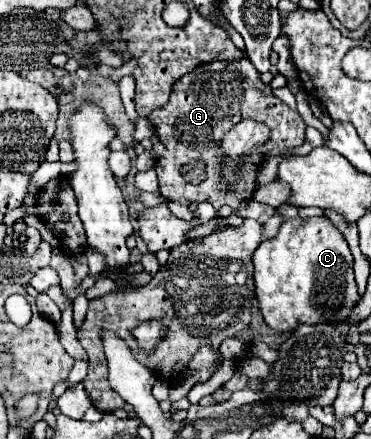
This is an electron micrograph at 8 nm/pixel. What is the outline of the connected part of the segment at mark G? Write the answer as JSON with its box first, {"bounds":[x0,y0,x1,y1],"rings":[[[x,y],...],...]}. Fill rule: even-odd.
{"bounds":[148,57,306,227],"rings":[[[246,57],[234,63],[204,63],[192,73],[180,77],[174,83],[168,105],[154,109],[148,119],[154,125],[154,133],[166,147],[154,167],[160,181],[160,193],[166,199],[182,205],[198,205],[208,201],[216,211],[228,205],[234,211],[230,217],[222,219],[216,215],[218,223],[224,227],[236,227],[244,223],[236,211],[242,201],[252,199],[252,195],[258,191],[260,185],[256,183],[256,175],[264,163],[264,157],[272,149],[300,147],[306,141],[306,125],[300,113],[272,95],[272,89],[260,81],[260,75],[256,69],[252,69],[252,63]],[[242,119],[254,119],[268,125],[272,129],[272,137],[268,143],[260,145],[260,149],[254,149],[252,157],[244,161],[244,169],[240,169],[242,177],[236,181],[236,189],[232,189],[234,193],[220,193],[220,187],[216,185],[216,181],[220,181],[220,153],[216,153],[216,145],[220,143],[220,137],[224,137],[224,133],[228,133]]]}

